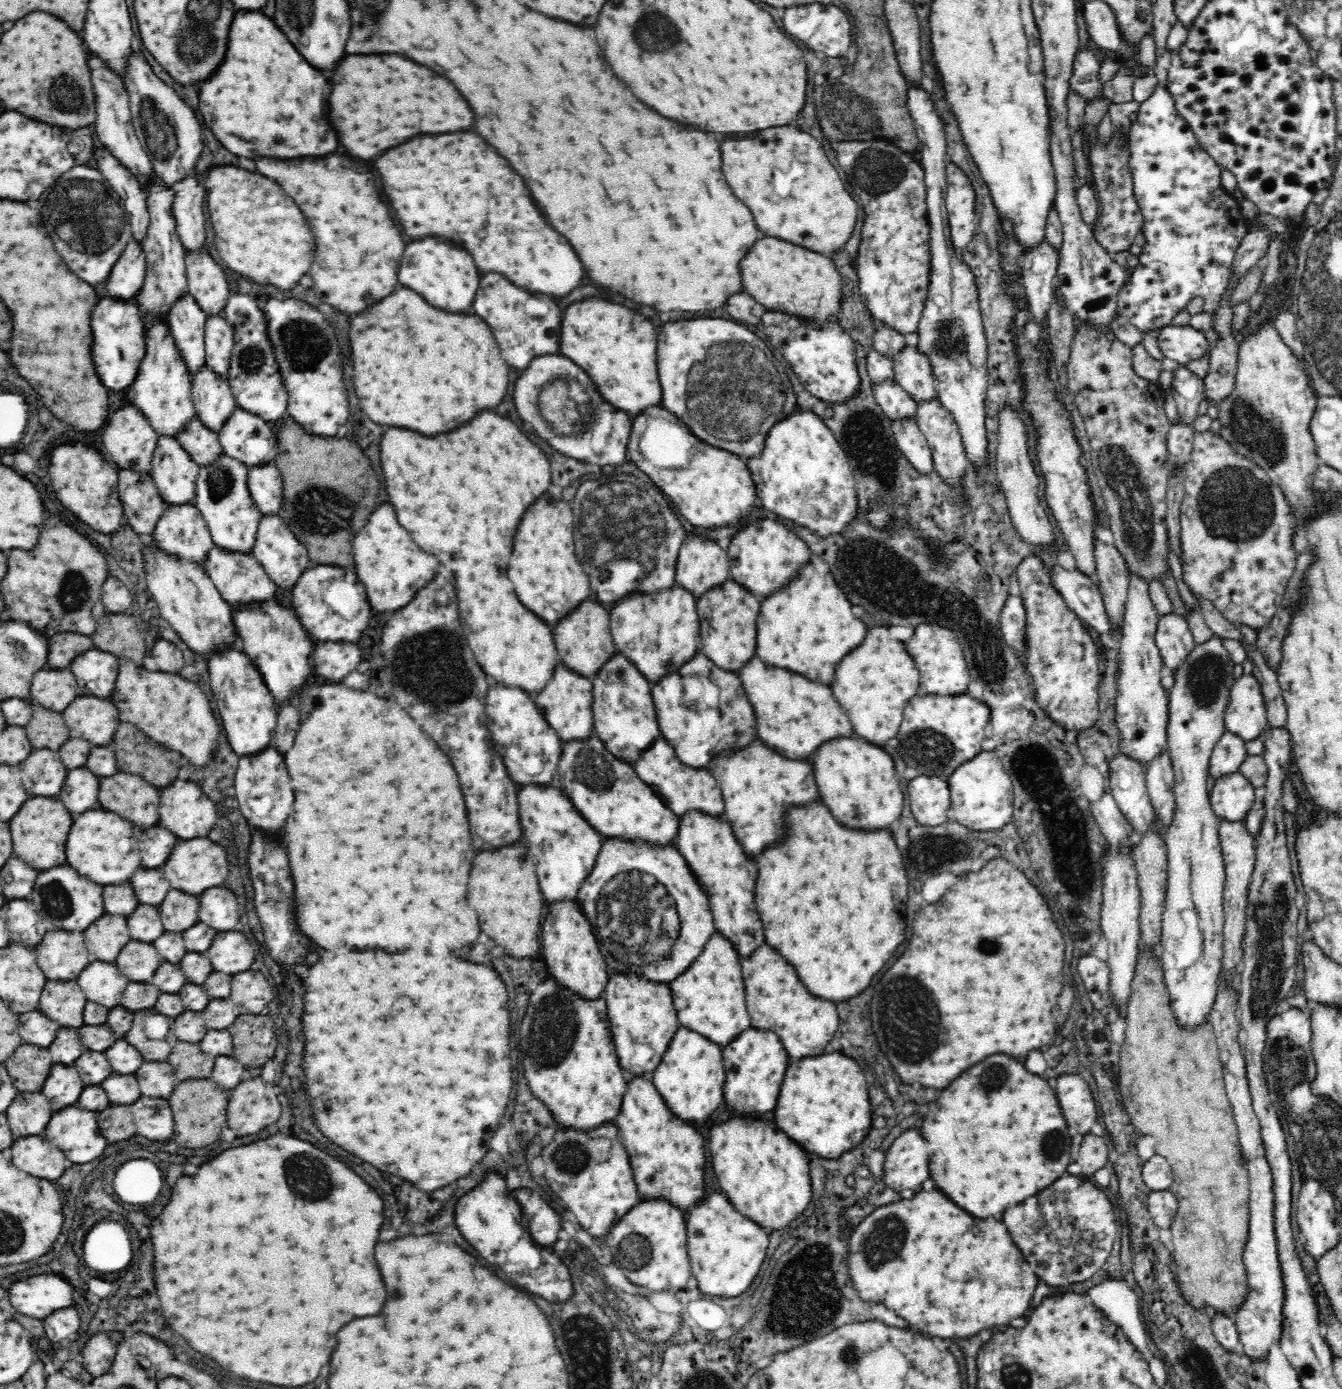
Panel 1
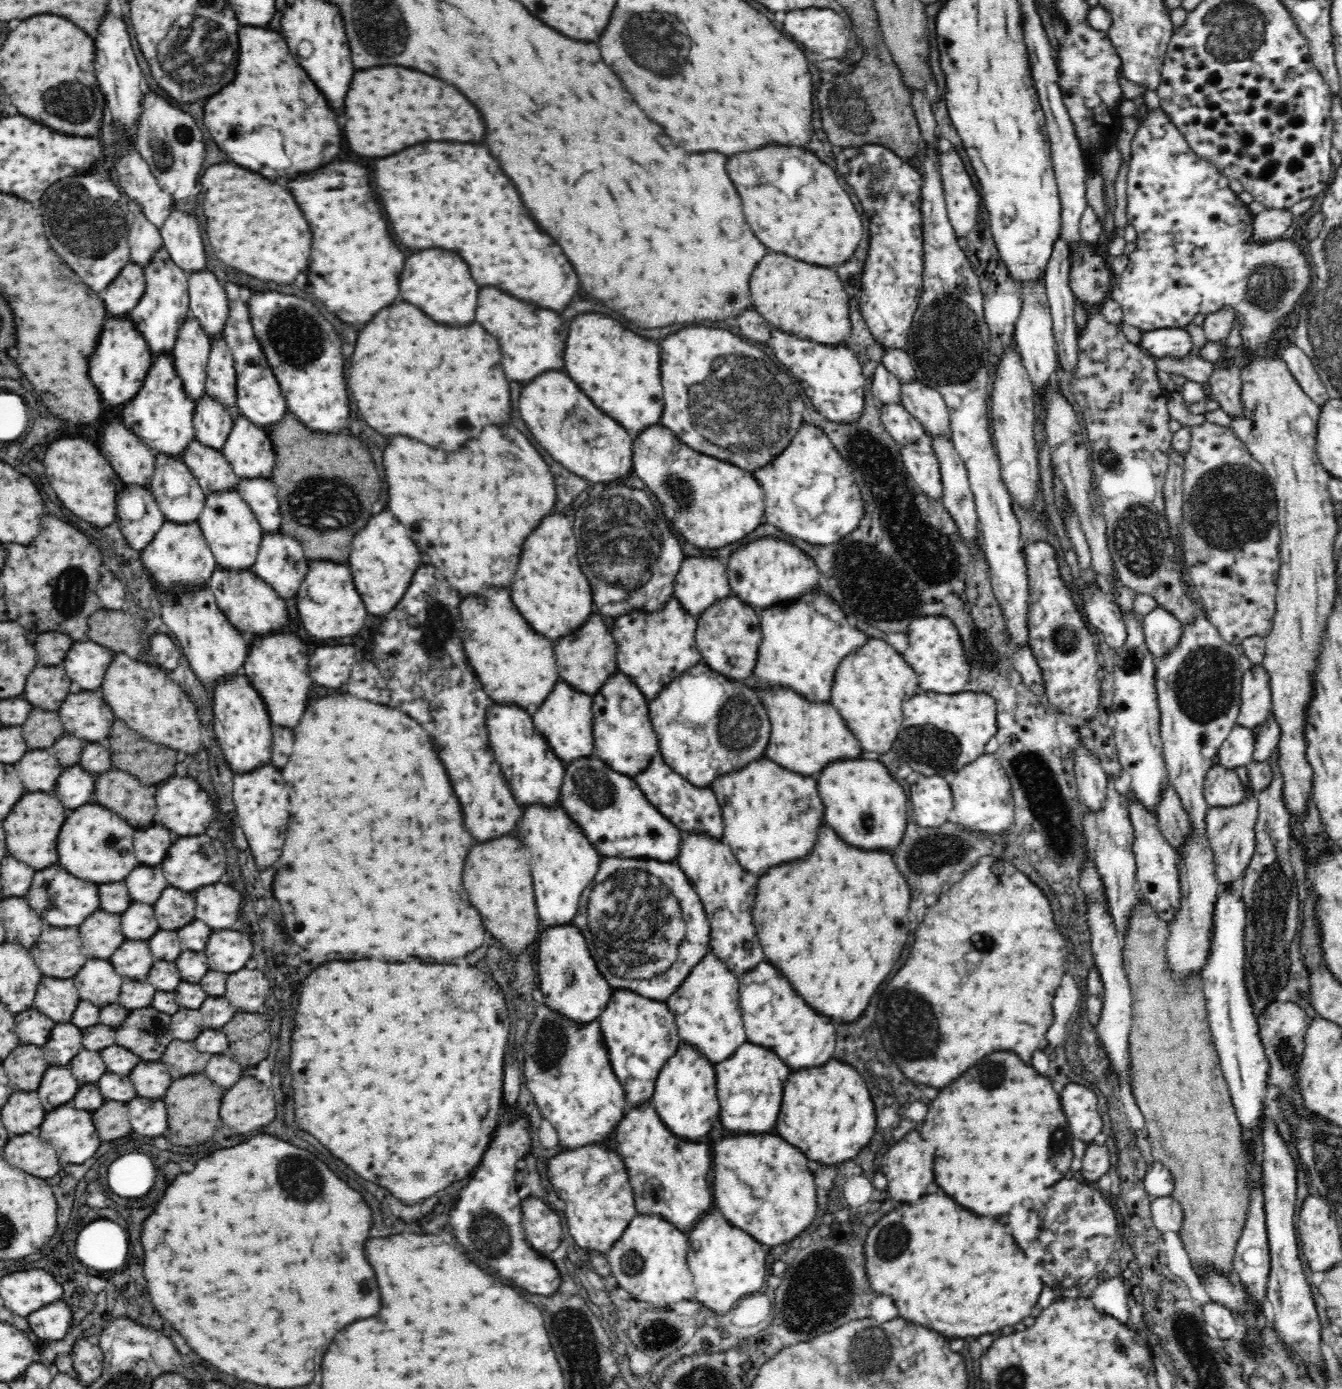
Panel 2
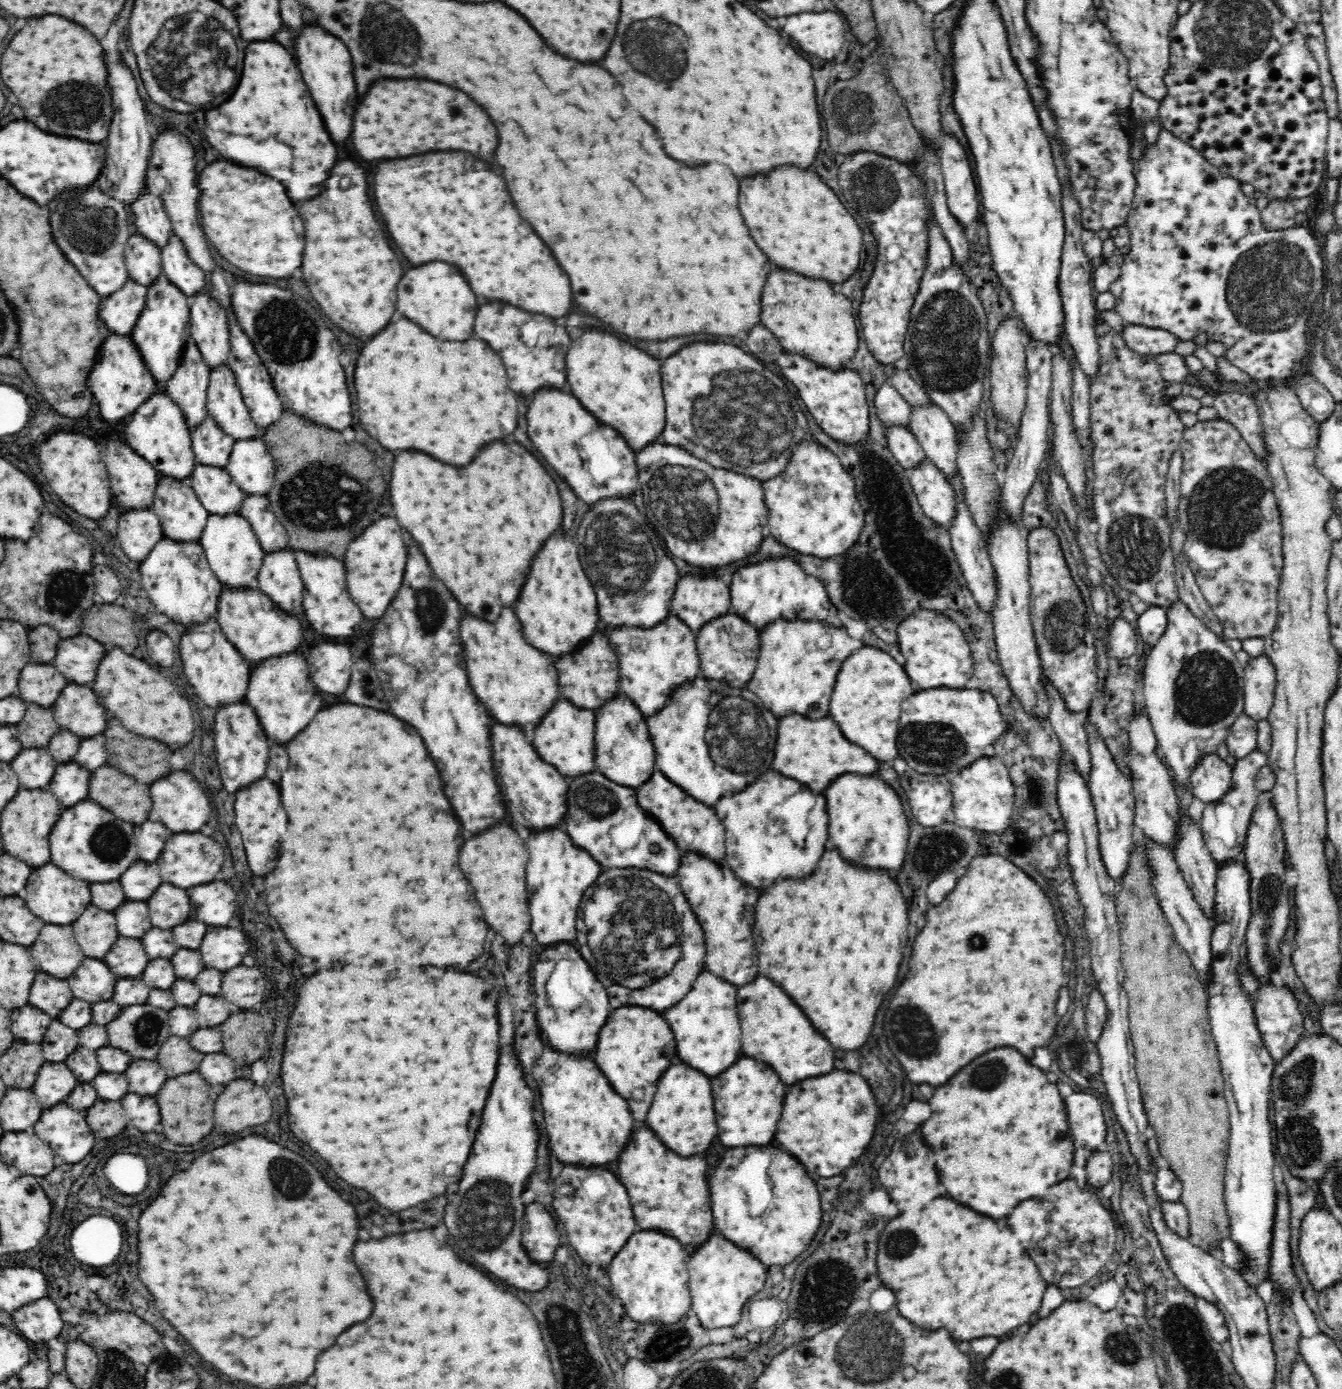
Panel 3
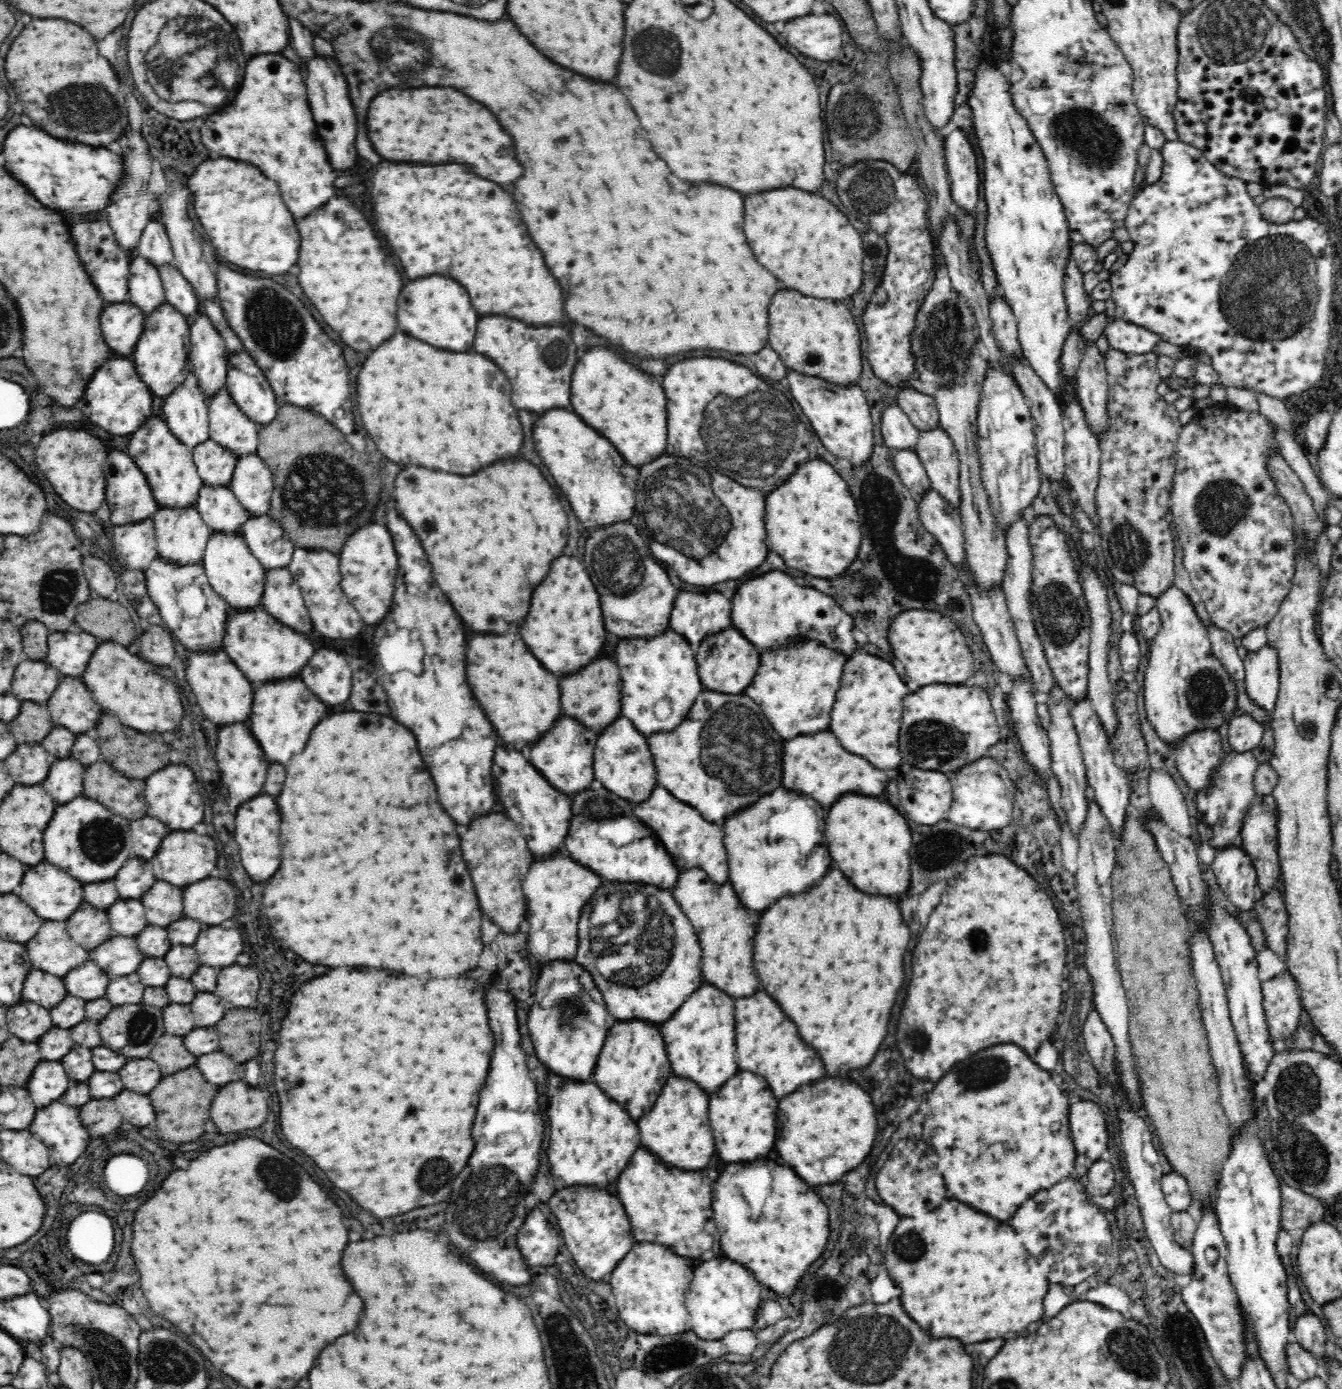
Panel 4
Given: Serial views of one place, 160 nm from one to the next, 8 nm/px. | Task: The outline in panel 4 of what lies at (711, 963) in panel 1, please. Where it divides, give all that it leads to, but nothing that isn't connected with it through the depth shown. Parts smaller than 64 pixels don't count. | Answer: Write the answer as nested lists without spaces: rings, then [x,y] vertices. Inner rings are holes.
[[[702,983],[680,1010],[660,1026],[666,1054],[676,1076],[696,1082],[708,1094],[716,1092],[736,1074],[736,1042],[734,1042],[734,1000],[720,989]]]

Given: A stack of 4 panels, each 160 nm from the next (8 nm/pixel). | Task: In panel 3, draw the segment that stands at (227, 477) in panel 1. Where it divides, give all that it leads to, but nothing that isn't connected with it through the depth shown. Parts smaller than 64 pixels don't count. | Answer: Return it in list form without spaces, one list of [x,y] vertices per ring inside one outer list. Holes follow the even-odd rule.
[[[241,514],[209,515],[201,534],[200,543],[212,573],[223,584],[224,589],[256,588],[257,576],[265,554],[258,539],[256,539],[252,525]]]

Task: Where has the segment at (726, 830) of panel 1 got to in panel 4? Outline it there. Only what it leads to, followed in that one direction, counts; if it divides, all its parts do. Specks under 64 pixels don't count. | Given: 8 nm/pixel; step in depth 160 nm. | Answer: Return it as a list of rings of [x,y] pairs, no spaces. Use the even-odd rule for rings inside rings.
[[[700,868],[680,871],[674,890],[670,890],[682,912],[690,918],[696,928],[698,942],[702,948],[702,980],[722,992],[728,992],[732,998],[744,998],[758,992],[760,980],[754,970],[754,934],[760,922],[758,914],[744,908],[736,898],[736,892],[730,884],[714,886],[708,880],[708,874]]]

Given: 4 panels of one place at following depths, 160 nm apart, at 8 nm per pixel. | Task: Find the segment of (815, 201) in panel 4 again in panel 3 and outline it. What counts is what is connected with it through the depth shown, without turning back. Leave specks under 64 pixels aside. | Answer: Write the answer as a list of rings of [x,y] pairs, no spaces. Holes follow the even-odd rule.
[[[778,168],[766,176],[742,178],[740,211],[756,244],[784,270],[836,284],[852,276],[860,264],[860,228],[812,168]]]

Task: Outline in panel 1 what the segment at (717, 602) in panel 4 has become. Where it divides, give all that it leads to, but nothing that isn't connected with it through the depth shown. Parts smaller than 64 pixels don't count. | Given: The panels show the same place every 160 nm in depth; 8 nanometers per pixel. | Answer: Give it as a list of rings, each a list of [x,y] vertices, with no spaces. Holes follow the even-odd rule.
[[[703,535],[688,536],[680,547],[675,570],[675,584],[688,591],[698,600],[714,587],[724,584],[729,579],[730,559],[715,541]]]

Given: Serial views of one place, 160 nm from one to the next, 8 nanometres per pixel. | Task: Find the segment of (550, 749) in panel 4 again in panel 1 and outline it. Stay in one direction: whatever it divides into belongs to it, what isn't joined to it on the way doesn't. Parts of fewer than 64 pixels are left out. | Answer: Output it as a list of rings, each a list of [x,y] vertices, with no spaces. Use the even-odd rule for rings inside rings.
[[[557,664],[552,678],[545,684],[542,692],[533,696],[536,707],[542,711],[550,728],[556,731],[556,735],[564,743],[586,740],[594,734],[593,712],[593,679],[586,678],[578,673]]]

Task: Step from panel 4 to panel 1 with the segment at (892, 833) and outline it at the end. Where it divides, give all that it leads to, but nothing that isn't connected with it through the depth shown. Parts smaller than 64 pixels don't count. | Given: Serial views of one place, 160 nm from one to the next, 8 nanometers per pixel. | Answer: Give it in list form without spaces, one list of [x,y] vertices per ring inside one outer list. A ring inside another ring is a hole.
[[[840,738],[826,742],[812,760],[820,798],[840,824],[864,830],[888,830],[886,826],[900,818],[904,792],[894,776],[894,762],[882,748],[872,746],[862,738]]]

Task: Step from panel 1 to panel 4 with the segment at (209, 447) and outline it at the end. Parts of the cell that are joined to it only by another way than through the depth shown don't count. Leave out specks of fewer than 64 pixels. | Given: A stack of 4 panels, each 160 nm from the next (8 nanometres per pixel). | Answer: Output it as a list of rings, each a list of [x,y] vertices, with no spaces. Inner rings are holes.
[[[203,485],[197,500],[197,511],[210,527],[211,533],[238,533],[249,519],[246,509],[236,499],[230,486],[212,487]]]

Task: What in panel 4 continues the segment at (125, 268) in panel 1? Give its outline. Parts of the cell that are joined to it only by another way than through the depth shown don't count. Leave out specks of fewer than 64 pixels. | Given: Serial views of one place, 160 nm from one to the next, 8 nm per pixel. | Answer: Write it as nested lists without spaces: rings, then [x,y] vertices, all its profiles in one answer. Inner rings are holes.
[[[132,303],[110,304],[100,316],[100,326],[112,354],[131,357],[144,332],[146,318]]]

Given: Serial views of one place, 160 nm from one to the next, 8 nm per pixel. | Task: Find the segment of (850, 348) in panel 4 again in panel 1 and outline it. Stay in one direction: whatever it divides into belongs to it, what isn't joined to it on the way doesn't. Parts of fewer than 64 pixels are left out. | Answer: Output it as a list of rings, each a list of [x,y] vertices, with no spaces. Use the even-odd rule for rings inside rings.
[[[762,236],[754,243],[754,248],[740,262],[742,284],[744,290],[760,303],[766,312],[782,312],[809,322],[815,328],[824,328],[830,322],[837,322],[841,312],[842,279],[830,257],[812,252],[806,248],[794,245],[788,241]]]

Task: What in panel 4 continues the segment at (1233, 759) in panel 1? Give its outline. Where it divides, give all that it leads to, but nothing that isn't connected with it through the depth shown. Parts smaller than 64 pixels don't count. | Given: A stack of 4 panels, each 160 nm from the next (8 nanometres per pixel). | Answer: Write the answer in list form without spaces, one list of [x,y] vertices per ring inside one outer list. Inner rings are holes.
[[[1240,715],[1235,717],[1228,726],[1228,742],[1231,750],[1236,752],[1252,751],[1260,744],[1264,727],[1257,723],[1252,716]]]

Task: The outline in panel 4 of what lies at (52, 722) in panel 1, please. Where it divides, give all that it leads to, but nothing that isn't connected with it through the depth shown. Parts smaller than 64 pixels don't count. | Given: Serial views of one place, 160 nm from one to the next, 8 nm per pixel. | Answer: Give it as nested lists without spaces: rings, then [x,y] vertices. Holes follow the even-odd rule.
[[[21,701],[18,716],[8,723],[12,726],[18,744],[40,742],[54,726],[48,708],[44,704],[34,704],[32,701]]]

